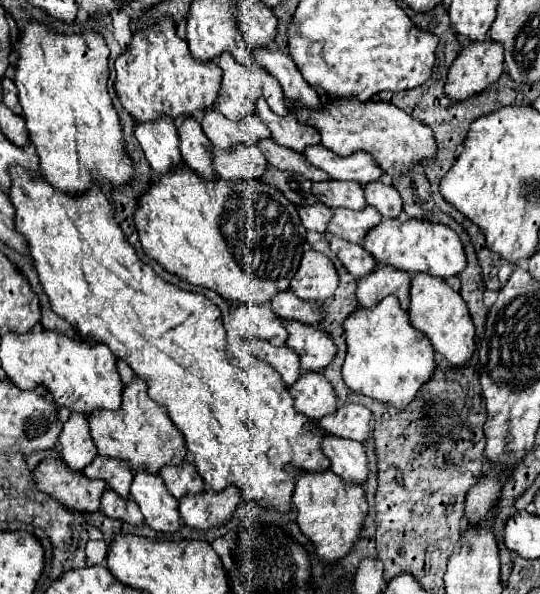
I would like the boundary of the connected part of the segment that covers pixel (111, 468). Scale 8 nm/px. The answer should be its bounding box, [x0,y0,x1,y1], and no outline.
[83,455,133,499]

